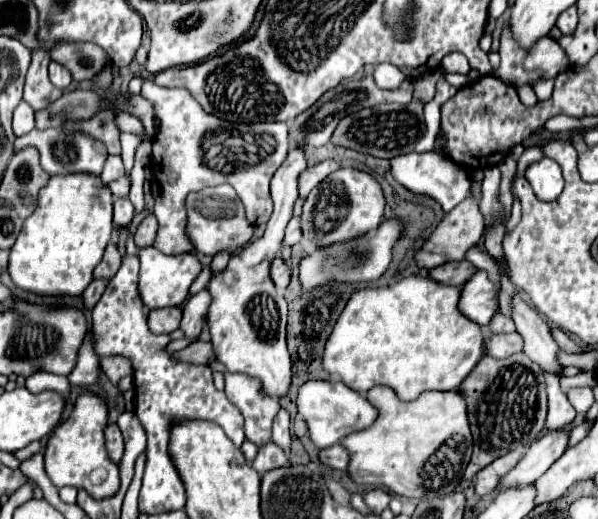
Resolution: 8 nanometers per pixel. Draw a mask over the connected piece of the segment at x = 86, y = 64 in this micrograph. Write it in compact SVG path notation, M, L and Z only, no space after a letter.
M59 43L53 47L51 57L65 65L77 83L93 79L111 61L101 47L91 43Z

